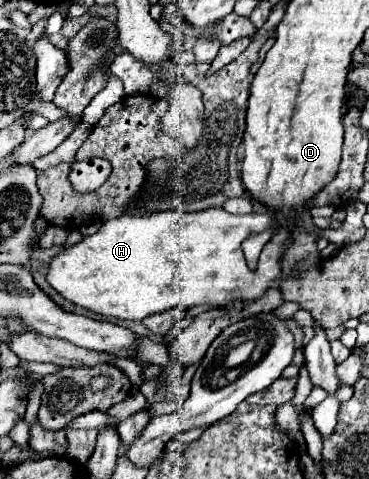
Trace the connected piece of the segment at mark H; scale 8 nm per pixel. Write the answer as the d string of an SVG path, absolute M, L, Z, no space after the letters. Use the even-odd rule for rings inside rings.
M205 209L197 213L183 211L163 211L143 217L121 215L117 219L105 221L97 233L83 237L79 243L67 247L49 261L47 283L59 291L59 295L77 307L91 313L127 321L141 321L153 313L167 311L171 307L225 307L229 303L247 301L261 297L267 289L281 277L281 251L287 243L287 231L277 229L275 237L265 245L258 269L252 271L241 251L241 243L249 233L265 231L273 225L267 213L231 215L225 209Z

